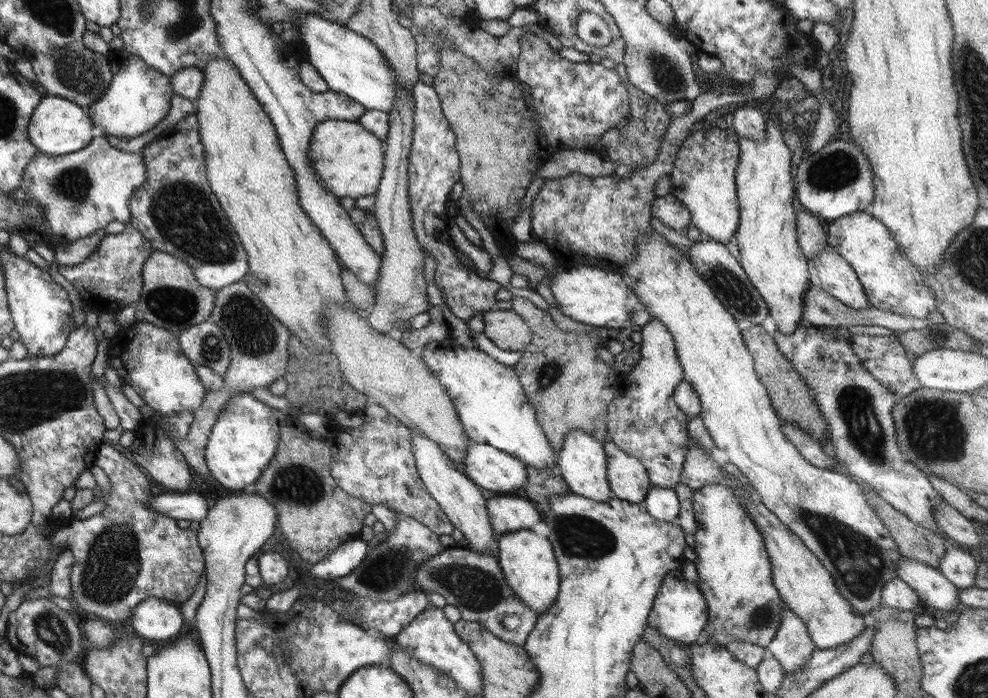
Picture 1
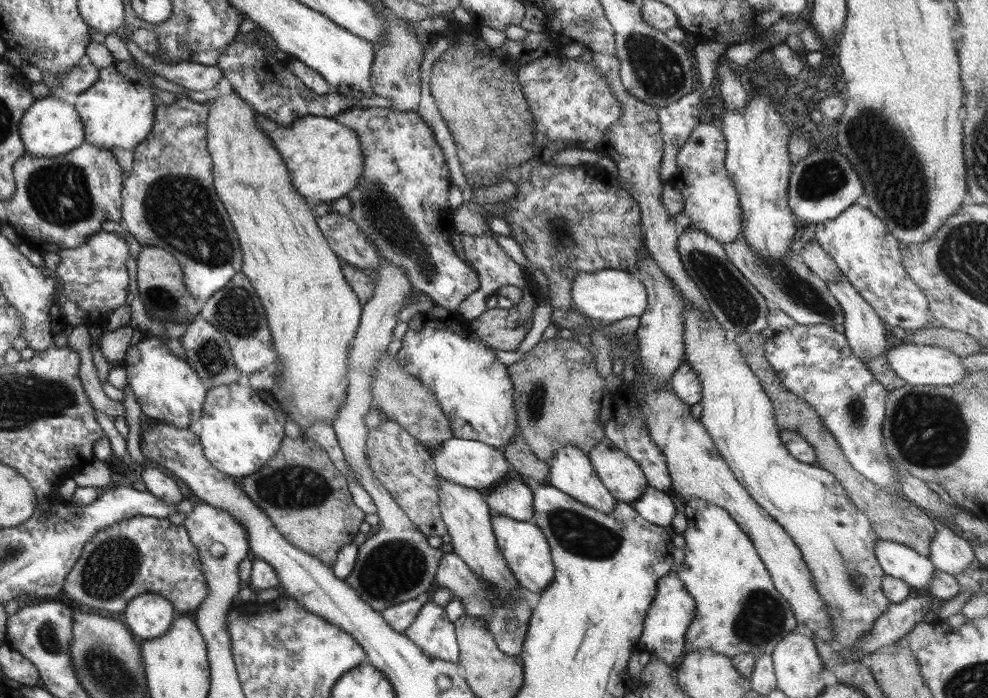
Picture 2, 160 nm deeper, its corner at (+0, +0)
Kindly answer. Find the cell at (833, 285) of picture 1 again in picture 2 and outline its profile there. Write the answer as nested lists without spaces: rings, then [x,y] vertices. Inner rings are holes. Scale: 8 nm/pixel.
[[[845,277],[828,282],[828,286],[842,307],[845,316],[842,326],[852,353],[864,364],[882,355],[889,327]]]

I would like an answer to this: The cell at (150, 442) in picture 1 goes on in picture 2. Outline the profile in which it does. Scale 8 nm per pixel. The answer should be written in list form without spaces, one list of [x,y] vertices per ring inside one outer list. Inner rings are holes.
[[[151,462],[144,464],[142,469],[141,475],[146,491],[151,492],[156,498],[161,498],[164,502],[179,503],[184,499],[176,478],[161,472]]]

